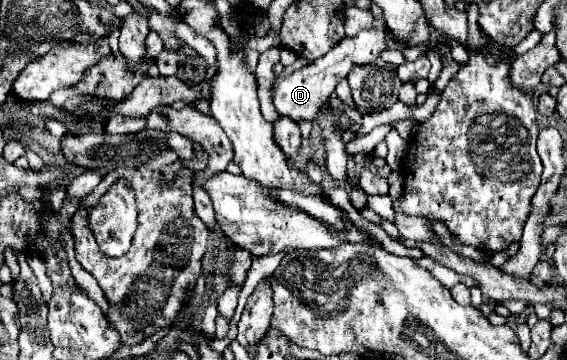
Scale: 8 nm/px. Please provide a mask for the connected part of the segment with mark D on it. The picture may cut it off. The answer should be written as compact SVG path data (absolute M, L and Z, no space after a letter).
M366 29L360 31L356 37L346 37L342 39L336 47L332 47L324 57L312 61L310 65L294 71L292 75L278 79L272 85L272 99L274 107L280 115L288 115L290 119L314 119L318 109L326 103L326 99L334 93L334 87L350 73L354 65L366 65L374 63L378 55L382 53L384 45L384 33L380 29Z

